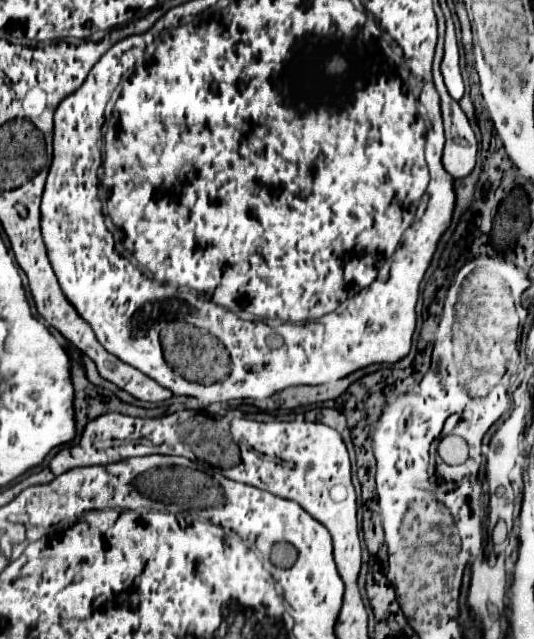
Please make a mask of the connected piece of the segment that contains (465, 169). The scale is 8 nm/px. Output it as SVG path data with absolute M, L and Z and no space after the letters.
M434 67L434 83L440 95L440 107L442 107L442 119L444 119L444 133L446 133L446 147L444 147L444 169L460 179L472 173L476 165L476 137L468 123L468 117L460 109L460 105L448 95L440 69Z

